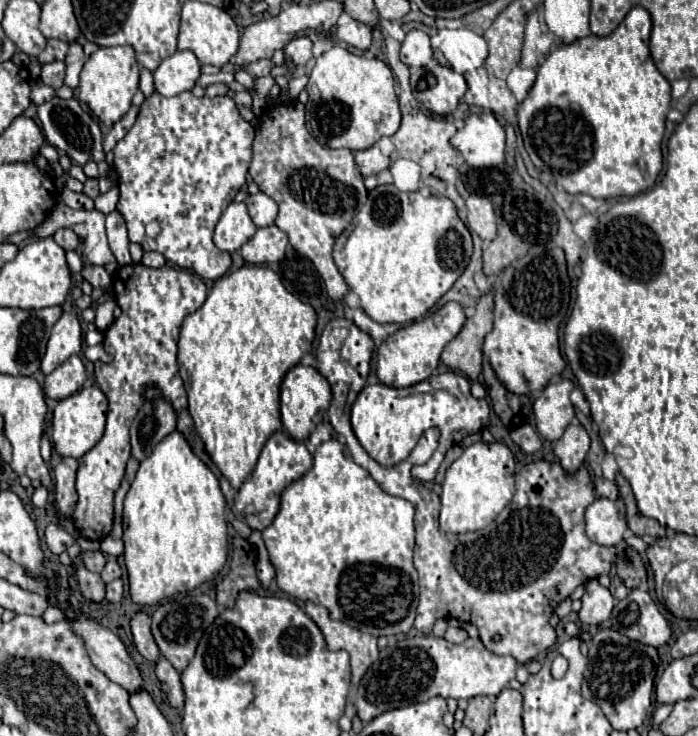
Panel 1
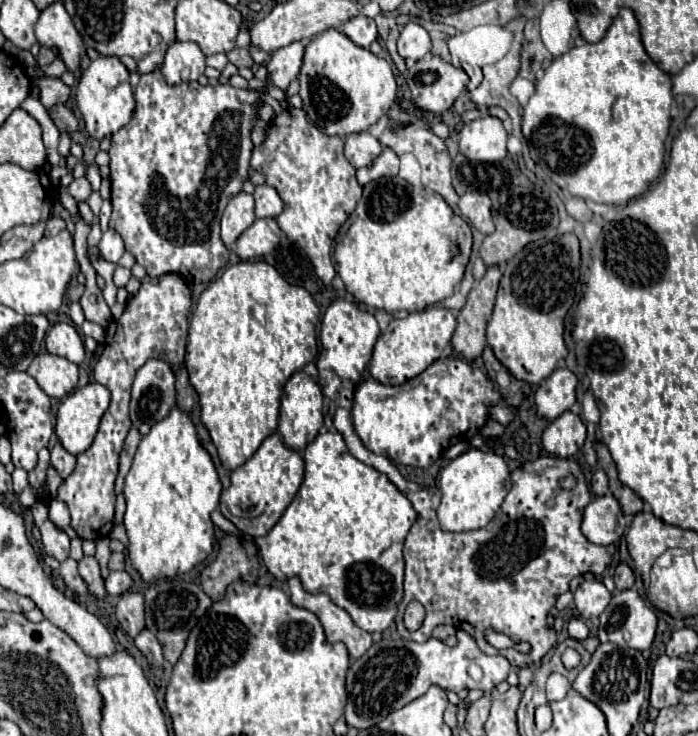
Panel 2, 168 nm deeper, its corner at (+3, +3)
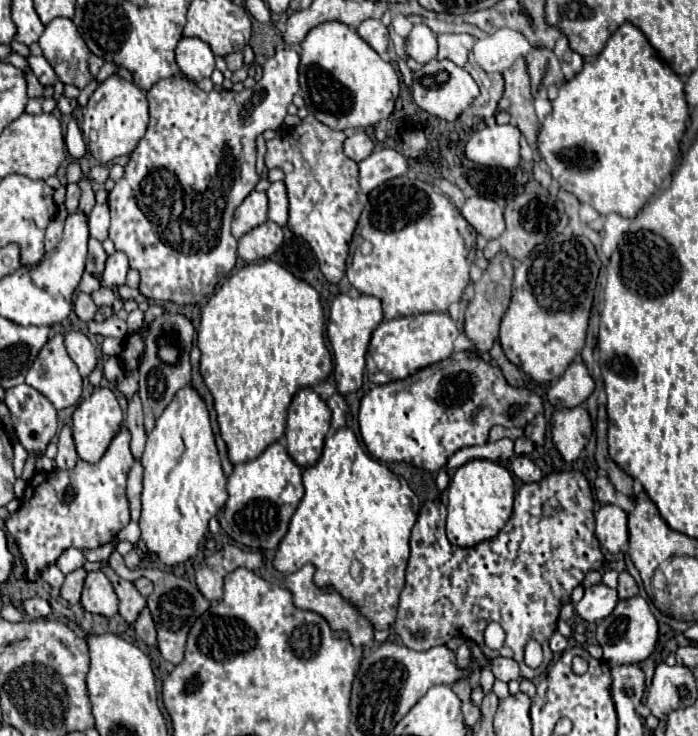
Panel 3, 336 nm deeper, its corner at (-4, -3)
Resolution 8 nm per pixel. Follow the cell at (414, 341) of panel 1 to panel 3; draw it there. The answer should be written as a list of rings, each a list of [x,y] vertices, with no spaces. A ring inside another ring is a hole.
[[[428,312],[416,316],[404,316],[390,322],[382,322],[370,340],[368,354],[366,354],[366,370],[368,378],[374,384],[388,384],[396,380],[404,380],[426,368],[428,364],[436,364],[446,360],[454,352],[454,340],[458,336],[456,322],[446,312]]]

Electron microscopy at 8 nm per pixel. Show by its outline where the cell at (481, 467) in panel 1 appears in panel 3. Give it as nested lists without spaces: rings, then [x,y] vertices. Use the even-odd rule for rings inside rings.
[[[470,460],[464,466],[456,468],[456,472],[450,480],[450,486],[448,486],[448,518],[446,518],[448,540],[452,544],[464,548],[464,546],[476,546],[482,540],[494,538],[512,514],[514,494],[516,494],[516,486],[514,486],[514,480],[512,480],[510,472],[504,466],[500,466],[492,460]]]

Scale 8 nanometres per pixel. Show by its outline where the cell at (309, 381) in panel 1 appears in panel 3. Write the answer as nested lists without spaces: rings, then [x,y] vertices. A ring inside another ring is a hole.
[[[302,388],[300,392],[294,394],[292,404],[288,408],[288,428],[286,430],[288,430],[288,454],[298,466],[306,468],[306,466],[316,464],[316,460],[322,454],[324,436],[330,428],[330,420],[332,420],[330,408],[312,388]]]

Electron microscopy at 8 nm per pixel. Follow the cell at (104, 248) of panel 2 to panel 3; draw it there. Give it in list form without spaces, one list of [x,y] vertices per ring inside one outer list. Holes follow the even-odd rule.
[[[116,250],[106,260],[102,284],[104,286],[122,286],[126,282],[126,272],[128,272],[128,256],[124,256],[124,252]]]

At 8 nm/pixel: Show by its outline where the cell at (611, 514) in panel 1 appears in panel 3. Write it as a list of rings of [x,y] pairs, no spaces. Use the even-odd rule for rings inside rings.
[[[604,504],[596,512],[596,538],[612,554],[628,544],[628,514],[614,504]]]

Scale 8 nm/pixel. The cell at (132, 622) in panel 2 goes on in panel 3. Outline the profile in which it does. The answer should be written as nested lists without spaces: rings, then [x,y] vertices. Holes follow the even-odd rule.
[[[87,561],[86,564],[84,564],[84,569],[87,572],[102,570],[102,572],[108,574],[108,578],[110,578],[110,582],[112,582],[112,586],[114,586],[118,598],[120,598],[120,616],[122,616],[126,622],[134,624],[134,622],[136,622],[136,616],[140,616],[140,612],[146,608],[146,598],[138,594],[138,590],[134,588],[134,584],[122,580],[120,576],[114,574],[114,570],[112,570],[110,566],[102,566],[100,562]]]

